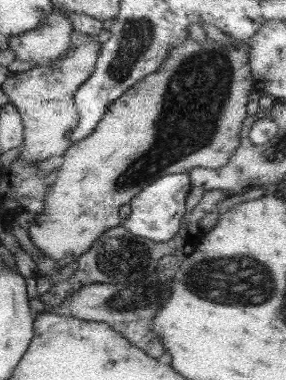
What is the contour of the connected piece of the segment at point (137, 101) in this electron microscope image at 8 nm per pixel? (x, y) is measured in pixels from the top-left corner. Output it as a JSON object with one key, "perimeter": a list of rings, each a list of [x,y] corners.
{"perimeter":[[[186,37],[186,41],[182,45],[172,47],[168,53],[168,57],[160,65],[154,73],[145,75],[139,79],[134,85],[131,85],[126,92],[116,98],[106,110],[106,113],[100,118],[100,121],[94,126],[94,129],[87,137],[76,141],[70,145],[69,149],[63,154],[63,161],[53,172],[53,179],[48,184],[45,196],[42,200],[44,203],[44,211],[36,214],[36,220],[28,226],[28,239],[32,241],[32,245],[44,257],[48,257],[50,261],[54,261],[55,267],[61,269],[63,266],[76,261],[95,241],[95,239],[106,229],[110,229],[120,225],[121,220],[118,216],[119,208],[134,199],[139,191],[150,183],[163,177],[170,177],[172,174],[187,173],[190,169],[202,167],[203,169],[220,168],[229,161],[229,156],[239,145],[239,131],[242,126],[242,120],[246,118],[246,103],[250,98],[255,97],[253,90],[253,79],[248,65],[248,50],[250,45],[247,41],[236,41],[232,37],[228,37],[230,45],[222,45],[216,43],[208,37],[204,37],[204,41],[193,41],[190,37]]]}

